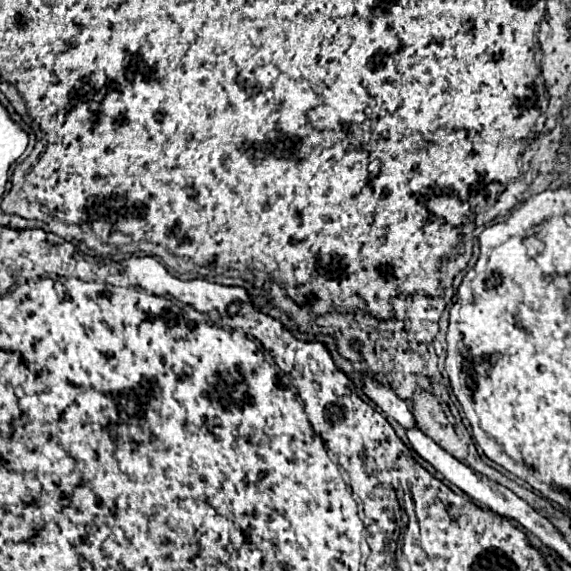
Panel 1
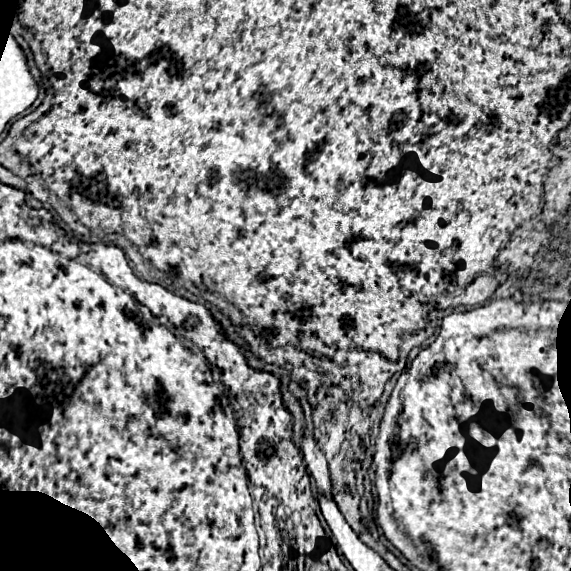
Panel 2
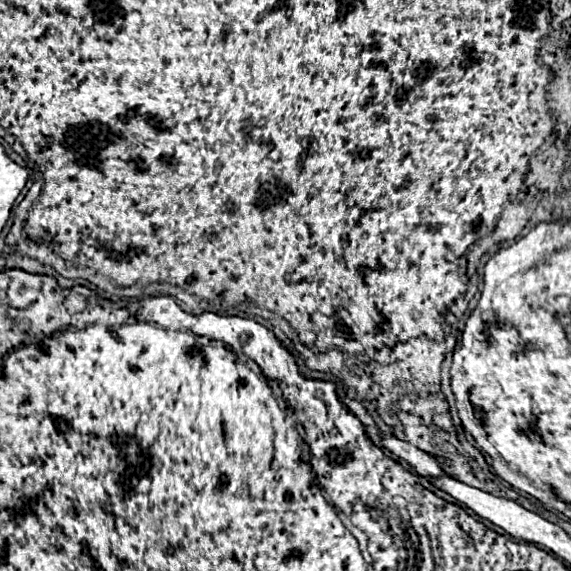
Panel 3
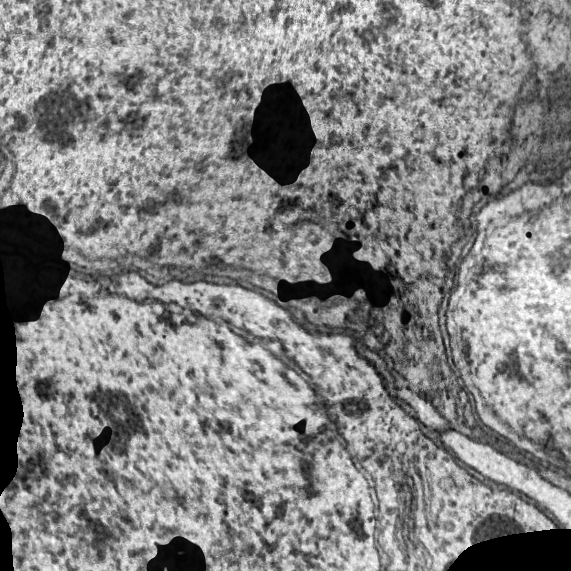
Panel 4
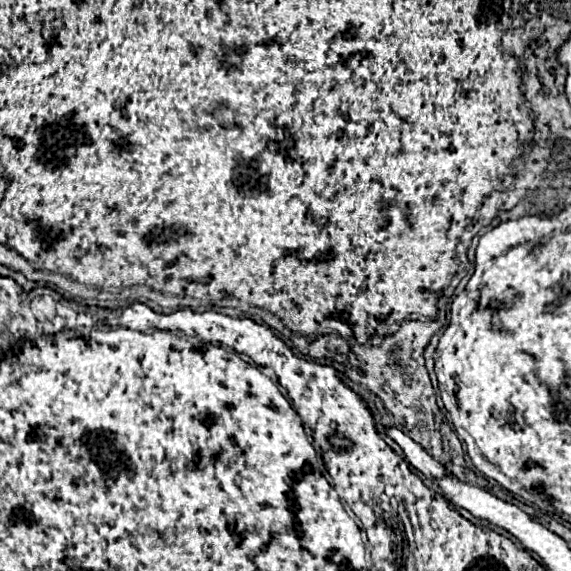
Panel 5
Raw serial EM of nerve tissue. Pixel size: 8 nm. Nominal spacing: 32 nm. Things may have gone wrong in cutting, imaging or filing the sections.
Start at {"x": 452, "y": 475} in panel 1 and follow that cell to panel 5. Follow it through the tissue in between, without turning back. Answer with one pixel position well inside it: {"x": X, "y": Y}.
{"x": 477, "y": 501}

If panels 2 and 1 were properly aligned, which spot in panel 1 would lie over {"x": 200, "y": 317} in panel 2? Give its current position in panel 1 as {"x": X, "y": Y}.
{"x": 244, "y": 296}

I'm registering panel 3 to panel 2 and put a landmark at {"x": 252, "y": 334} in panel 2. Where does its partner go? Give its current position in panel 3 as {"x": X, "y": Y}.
{"x": 296, "y": 343}

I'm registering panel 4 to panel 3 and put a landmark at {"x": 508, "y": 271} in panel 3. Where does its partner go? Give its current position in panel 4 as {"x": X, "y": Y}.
{"x": 496, "y": 224}

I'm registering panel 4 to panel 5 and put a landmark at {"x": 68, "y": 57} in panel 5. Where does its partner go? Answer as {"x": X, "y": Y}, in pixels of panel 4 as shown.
{"x": 63, "y": 25}

